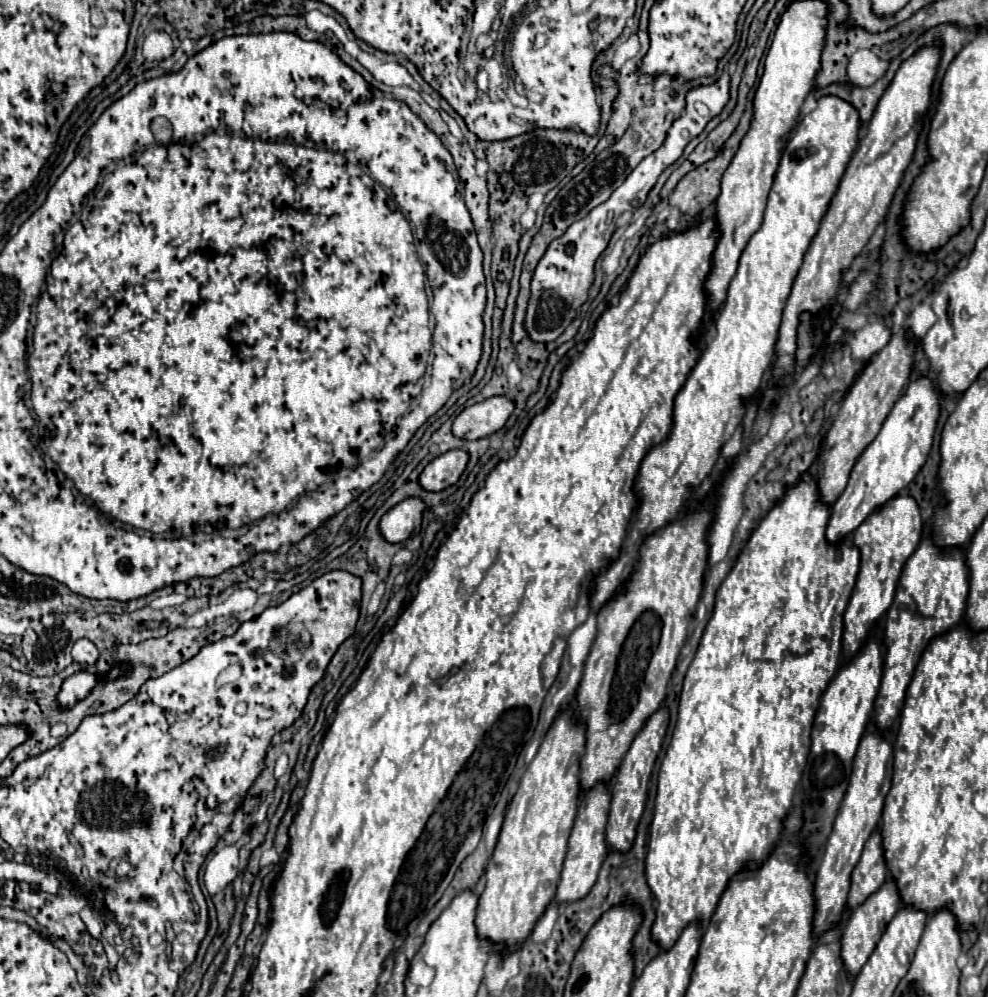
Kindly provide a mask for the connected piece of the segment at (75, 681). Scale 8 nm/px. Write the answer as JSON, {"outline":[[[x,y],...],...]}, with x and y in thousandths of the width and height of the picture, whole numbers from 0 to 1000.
{"outline":[[[79,673],[75,677],[71,677],[65,687],[63,687],[63,693],[59,697],[59,703],[63,709],[73,709],[77,703],[85,701],[93,689],[99,687],[99,681],[93,677],[93,675],[87,675],[87,673]]]}

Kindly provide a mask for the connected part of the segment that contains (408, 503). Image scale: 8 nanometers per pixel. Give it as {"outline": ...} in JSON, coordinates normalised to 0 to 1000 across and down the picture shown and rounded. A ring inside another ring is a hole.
{"outline":[[[413,498],[401,509],[397,509],[385,523],[385,533],[391,543],[407,545],[413,539],[421,537],[427,527],[429,503],[425,498]]]}

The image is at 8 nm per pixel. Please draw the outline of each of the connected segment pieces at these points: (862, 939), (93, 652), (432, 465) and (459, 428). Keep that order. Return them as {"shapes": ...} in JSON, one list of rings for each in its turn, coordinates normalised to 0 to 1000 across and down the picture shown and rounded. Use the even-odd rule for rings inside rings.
{"shapes":[[[[899,882],[885,898],[881,898],[870,910],[862,914],[858,926],[852,932],[852,950],[850,950],[852,966],[860,982],[864,982],[864,978],[868,978],[868,970],[872,970],[877,962],[881,962],[881,954],[885,954],[885,946],[889,946],[893,934],[897,934],[897,926],[901,926],[901,922],[909,916],[909,912],[911,912],[911,898],[907,888]]],[[[79,641],[75,645],[75,649],[73,649],[73,661],[77,665],[81,665],[81,667],[95,667],[99,657],[101,655],[99,655],[97,647],[93,643],[89,643],[89,641]]],[[[457,450],[439,462],[433,464],[433,468],[425,476],[425,486],[431,492],[447,492],[451,488],[457,488],[466,476],[470,474],[474,466],[474,452],[470,450]]],[[[512,396],[496,398],[488,404],[472,408],[457,426],[457,434],[466,440],[486,440],[508,430],[520,412],[520,402]]]]}

